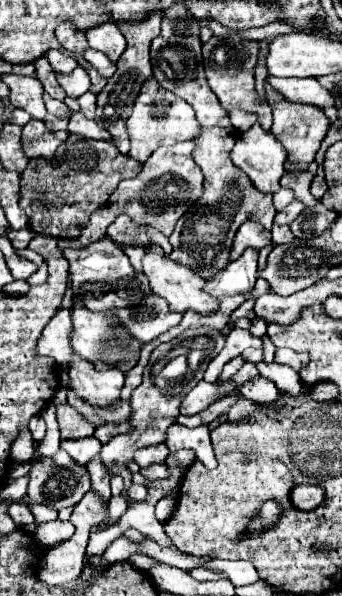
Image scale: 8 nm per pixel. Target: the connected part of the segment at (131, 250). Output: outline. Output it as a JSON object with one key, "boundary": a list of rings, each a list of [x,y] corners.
{"boundary":[[[123,246],[123,252],[129,256],[133,268],[135,268],[137,272],[141,272],[141,256],[145,254],[145,250],[139,248],[139,246]]]}

